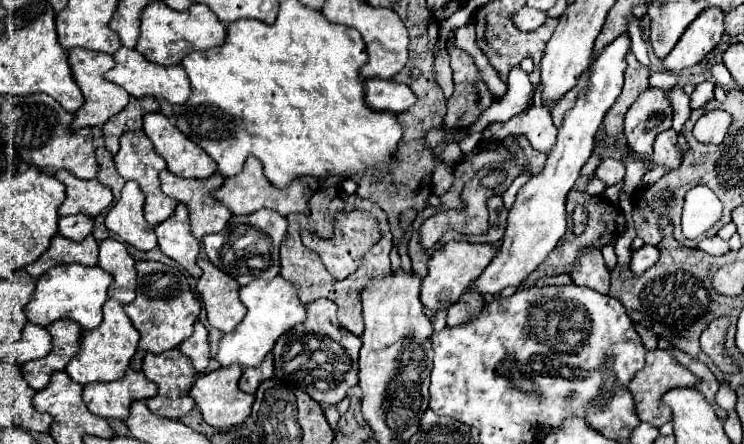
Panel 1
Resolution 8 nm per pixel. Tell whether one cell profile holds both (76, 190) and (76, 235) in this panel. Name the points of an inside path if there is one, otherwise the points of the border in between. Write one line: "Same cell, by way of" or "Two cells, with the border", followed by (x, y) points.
Two cells, with the border (60, 217), (70, 217), (71, 215), (83, 214), (94, 220)

